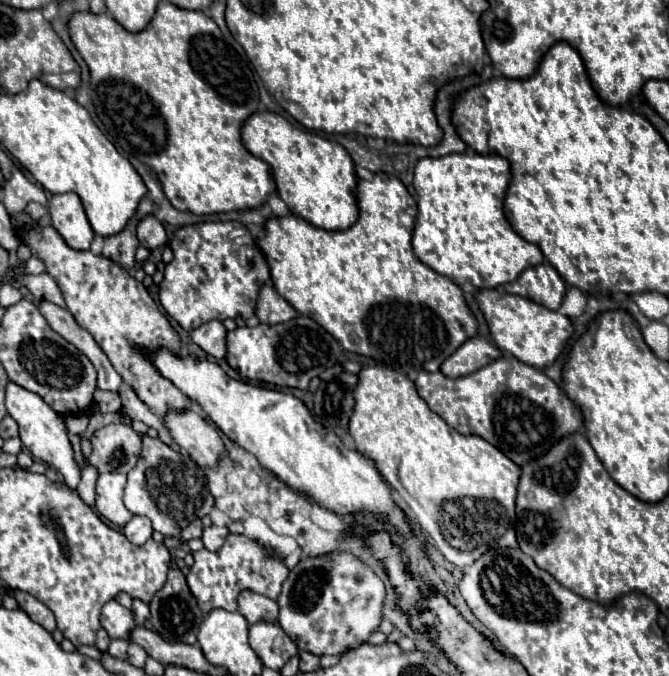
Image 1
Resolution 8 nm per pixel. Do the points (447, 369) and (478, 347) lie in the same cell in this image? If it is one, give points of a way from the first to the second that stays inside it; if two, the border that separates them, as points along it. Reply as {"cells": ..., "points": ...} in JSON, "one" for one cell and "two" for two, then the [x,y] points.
{"cells":"one","points":[[449,363]]}

